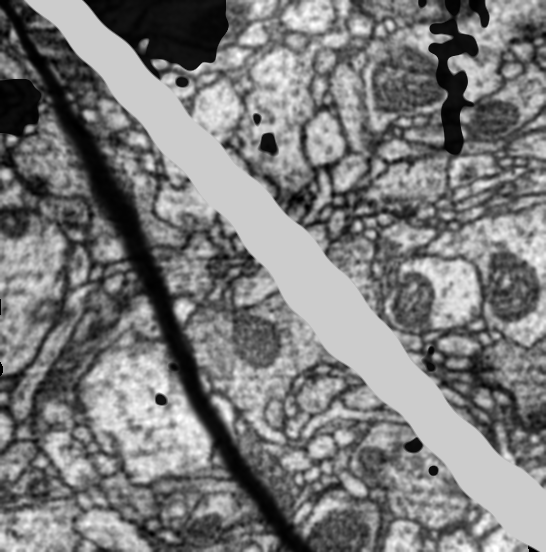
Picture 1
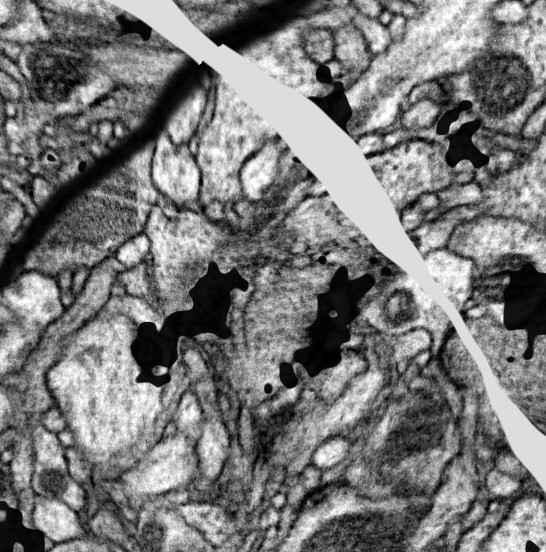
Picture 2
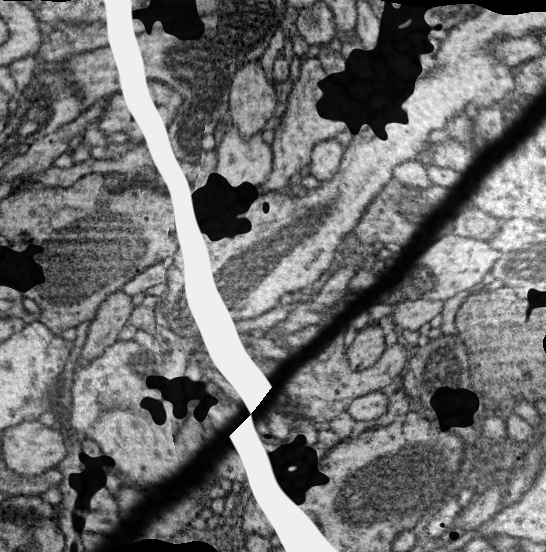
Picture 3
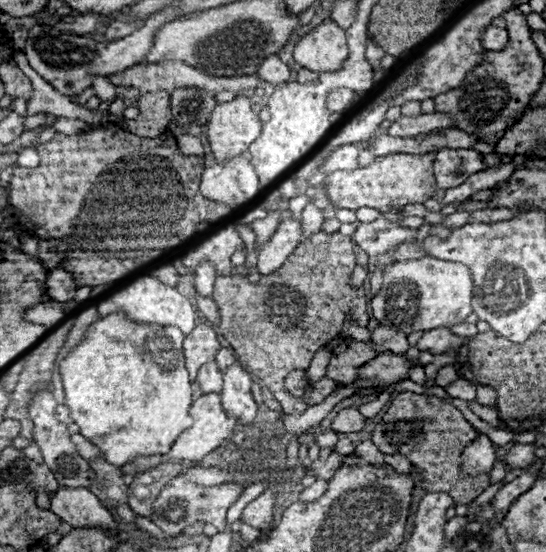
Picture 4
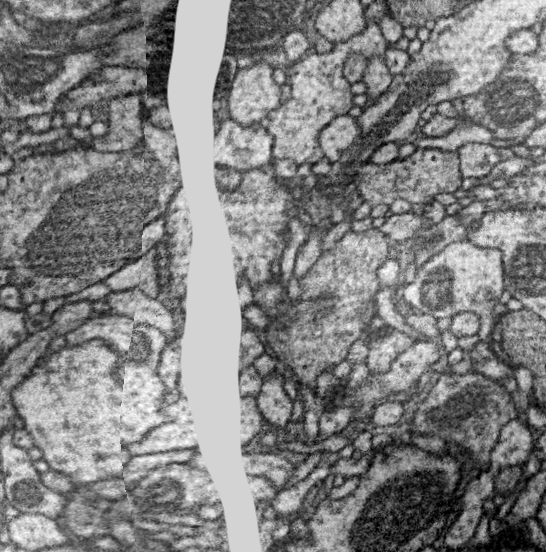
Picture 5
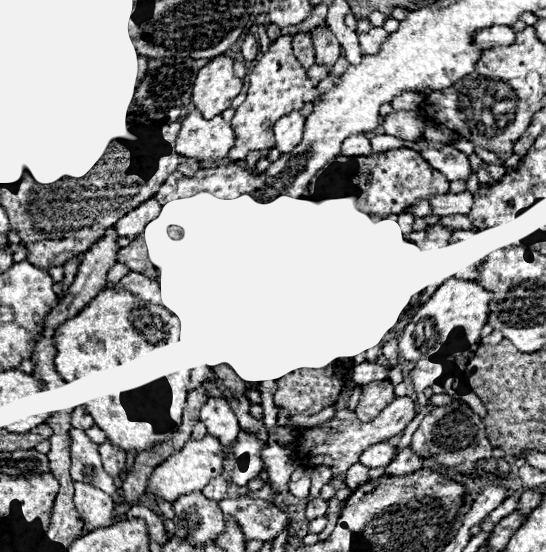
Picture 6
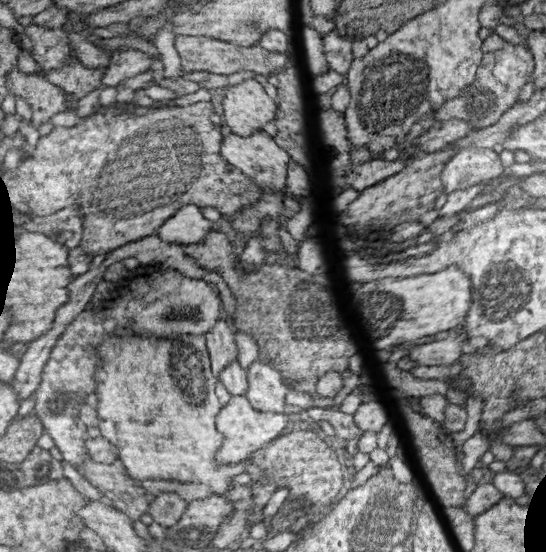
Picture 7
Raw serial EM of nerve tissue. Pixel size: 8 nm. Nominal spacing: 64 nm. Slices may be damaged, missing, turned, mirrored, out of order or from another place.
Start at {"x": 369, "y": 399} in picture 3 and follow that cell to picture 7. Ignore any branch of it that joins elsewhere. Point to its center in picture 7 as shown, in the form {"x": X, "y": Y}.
{"x": 373, "y": 416}

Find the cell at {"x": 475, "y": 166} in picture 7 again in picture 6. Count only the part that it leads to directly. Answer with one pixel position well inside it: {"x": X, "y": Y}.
{"x": 453, "y": 164}

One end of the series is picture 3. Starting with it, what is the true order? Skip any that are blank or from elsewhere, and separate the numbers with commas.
3, 6, 2, 5, 4, 1, 7

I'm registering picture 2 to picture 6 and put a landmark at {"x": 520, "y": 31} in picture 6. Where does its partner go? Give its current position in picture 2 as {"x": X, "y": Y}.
{"x": 528, "y": 5}

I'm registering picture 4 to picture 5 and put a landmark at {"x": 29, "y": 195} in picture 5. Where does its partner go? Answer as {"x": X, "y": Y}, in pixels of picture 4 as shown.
{"x": 62, "y": 175}

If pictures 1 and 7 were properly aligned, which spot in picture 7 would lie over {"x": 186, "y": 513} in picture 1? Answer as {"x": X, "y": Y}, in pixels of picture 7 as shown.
{"x": 179, "y": 516}

